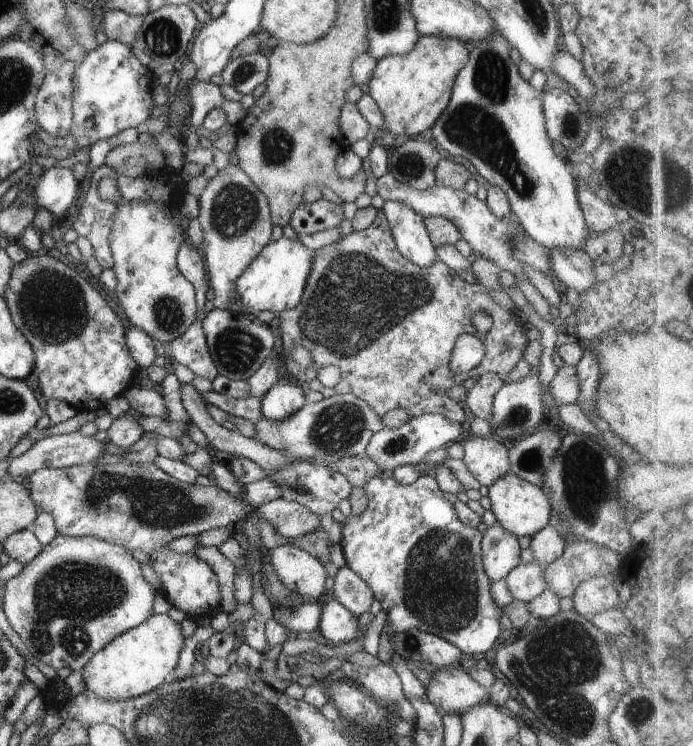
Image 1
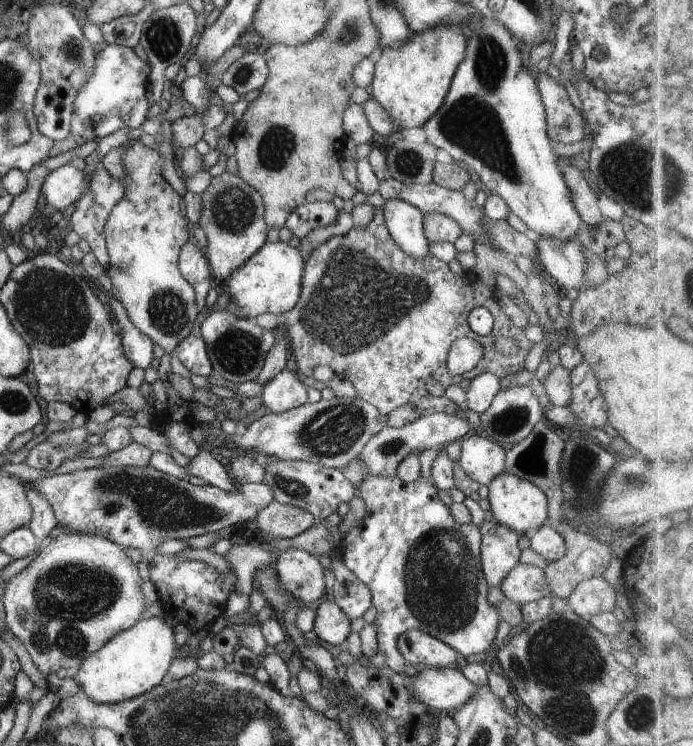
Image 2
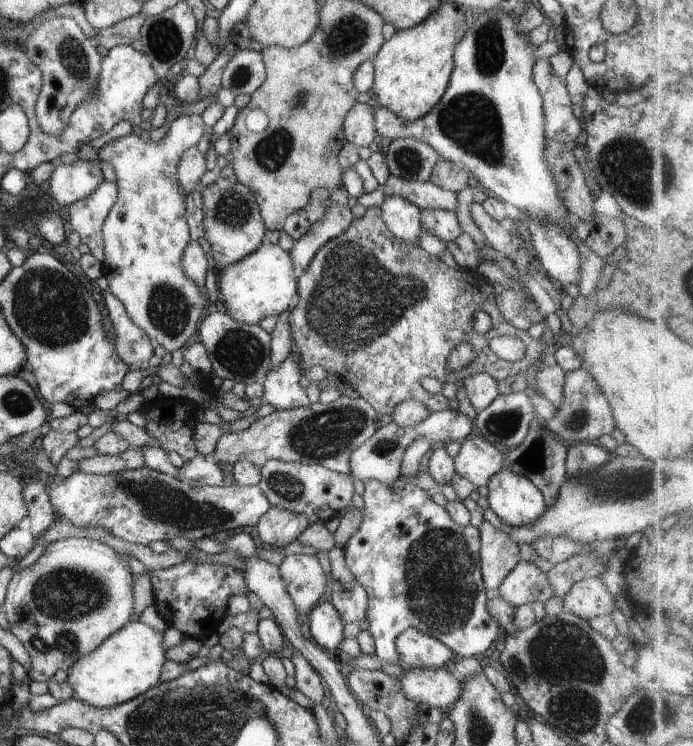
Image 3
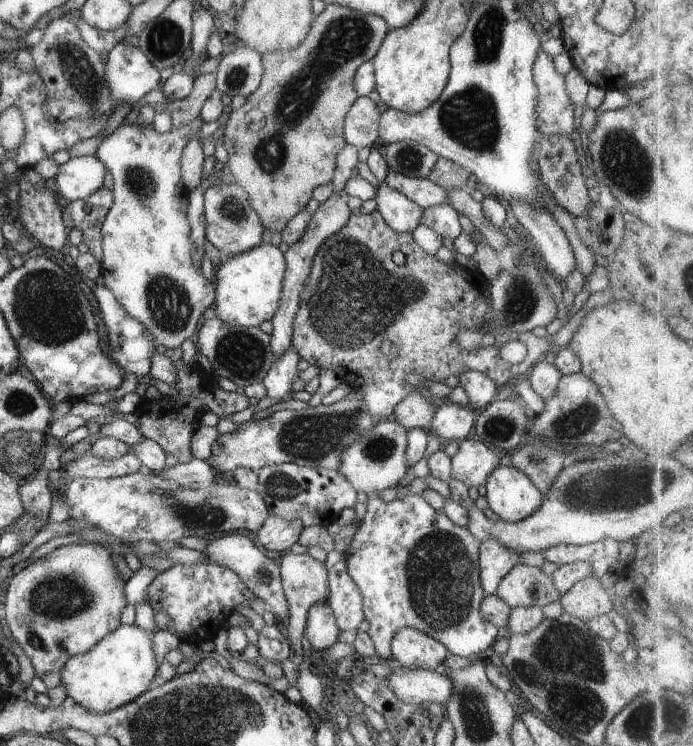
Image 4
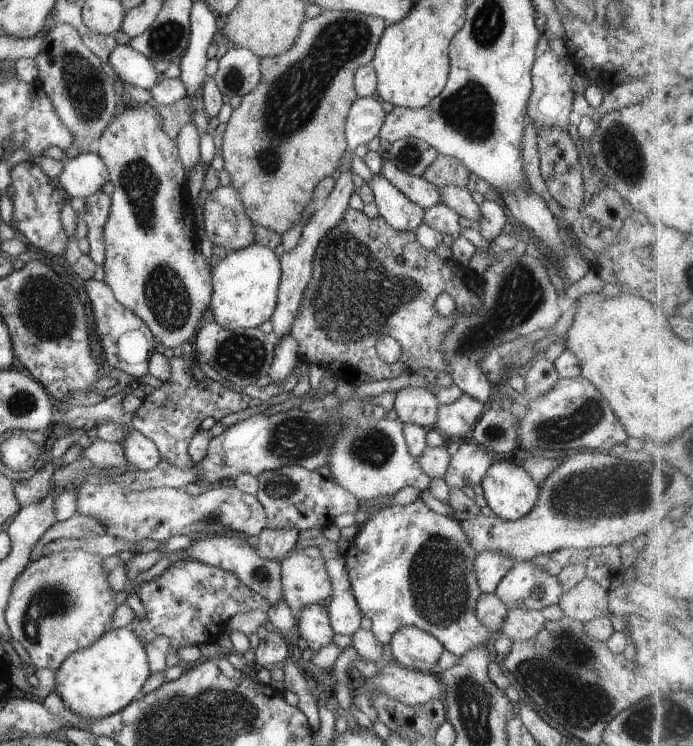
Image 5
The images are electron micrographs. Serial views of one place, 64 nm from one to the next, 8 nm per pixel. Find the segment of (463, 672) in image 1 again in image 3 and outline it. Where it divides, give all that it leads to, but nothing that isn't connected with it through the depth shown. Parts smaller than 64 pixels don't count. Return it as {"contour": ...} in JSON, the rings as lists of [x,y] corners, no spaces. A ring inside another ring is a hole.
{"contour":[[[409,668],[404,675],[398,677],[404,695],[412,701],[424,703],[431,708],[450,708],[462,695],[464,684],[456,672],[450,673],[444,668]]]}

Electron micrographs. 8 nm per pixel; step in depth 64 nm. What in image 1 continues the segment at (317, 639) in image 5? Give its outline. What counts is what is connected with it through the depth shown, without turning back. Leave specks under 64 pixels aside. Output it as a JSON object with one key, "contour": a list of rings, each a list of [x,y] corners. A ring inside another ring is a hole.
{"contour":[[[332,600],[322,609],[319,629],[328,643],[348,643],[362,634],[359,618],[351,614],[340,602]]]}

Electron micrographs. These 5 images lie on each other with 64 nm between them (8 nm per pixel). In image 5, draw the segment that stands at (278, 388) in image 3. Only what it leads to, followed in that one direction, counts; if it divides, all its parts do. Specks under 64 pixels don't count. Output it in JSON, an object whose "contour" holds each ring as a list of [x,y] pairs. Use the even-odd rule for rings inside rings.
{"contour":[[[288,335],[282,338],[282,342],[275,343],[273,353],[272,368],[268,376],[273,384],[282,387],[282,382],[294,373],[294,368],[301,361],[298,344]]]}

